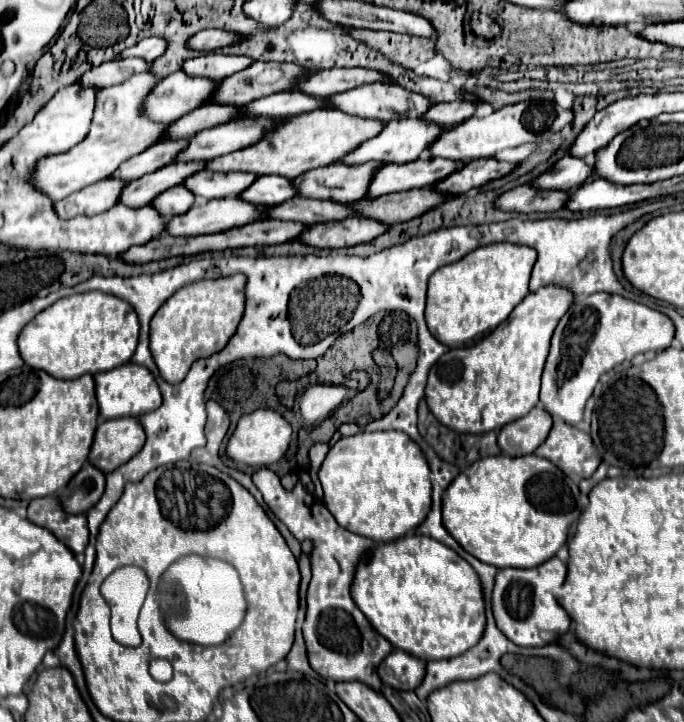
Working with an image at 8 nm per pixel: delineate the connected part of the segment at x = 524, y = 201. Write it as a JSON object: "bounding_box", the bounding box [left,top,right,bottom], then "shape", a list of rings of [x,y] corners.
{"bounding_box":[493,186,567,214],"shape":[[[517,186],[497,196],[493,206],[503,212],[521,212],[521,214],[555,212],[563,208],[565,198],[567,198],[567,192],[559,192],[559,190],[539,192],[531,186]]]}

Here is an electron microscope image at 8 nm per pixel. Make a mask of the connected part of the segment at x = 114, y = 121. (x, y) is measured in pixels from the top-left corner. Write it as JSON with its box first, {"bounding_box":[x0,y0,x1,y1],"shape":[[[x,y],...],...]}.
{"bounding_box":[29,72,167,200],"shape":[[[147,72],[147,74],[131,76],[125,82],[111,88],[99,88],[99,92],[95,94],[97,100],[95,100],[95,110],[91,118],[91,130],[85,136],[85,140],[67,152],[51,154],[37,160],[37,164],[31,170],[29,184],[35,190],[39,188],[41,194],[51,196],[51,200],[61,200],[63,196],[69,196],[71,192],[77,192],[87,184],[95,184],[103,180],[105,176],[115,172],[115,168],[119,168],[123,160],[155,144],[163,128],[167,126],[151,124],[151,120],[139,116],[139,104],[143,104],[143,94],[147,94],[147,88],[151,88],[155,80],[157,78]]]}

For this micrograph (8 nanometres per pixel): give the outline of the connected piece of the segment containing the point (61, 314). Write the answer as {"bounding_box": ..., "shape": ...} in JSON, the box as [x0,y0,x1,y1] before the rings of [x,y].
{"bounding_box":[17,292,139,380],"shape":[[[87,292],[61,298],[39,312],[21,330],[17,348],[27,366],[65,380],[107,372],[129,362],[137,348],[137,338],[139,322],[135,310],[125,300],[107,296],[105,292]]]}

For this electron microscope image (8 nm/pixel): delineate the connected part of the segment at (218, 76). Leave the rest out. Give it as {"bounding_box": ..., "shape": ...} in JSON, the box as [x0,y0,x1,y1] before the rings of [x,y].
{"bounding_box":[181,54,253,82],"shape":[[[205,54],[205,56],[197,56],[197,58],[189,58],[187,62],[183,62],[181,70],[191,76],[191,78],[207,78],[213,82],[219,82],[227,76],[231,76],[231,72],[239,72],[241,68],[247,68],[253,60],[247,56],[223,56],[223,54]]]}

